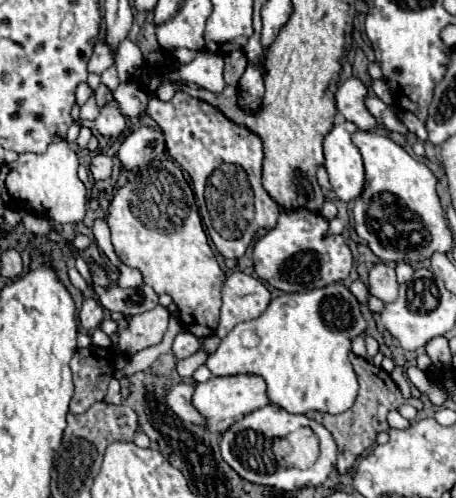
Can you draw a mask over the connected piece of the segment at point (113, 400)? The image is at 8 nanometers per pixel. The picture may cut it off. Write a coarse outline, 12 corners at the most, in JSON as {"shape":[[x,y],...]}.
{"shape":[[113,378],[105,396],[107,404],[121,402],[119,382]]}

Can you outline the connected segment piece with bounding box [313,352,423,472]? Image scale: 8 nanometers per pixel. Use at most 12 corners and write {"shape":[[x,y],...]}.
{"shape":[[349,354],[359,380],[353,408],[315,412],[333,434],[339,472],[389,430],[387,412],[403,398],[385,370]]}

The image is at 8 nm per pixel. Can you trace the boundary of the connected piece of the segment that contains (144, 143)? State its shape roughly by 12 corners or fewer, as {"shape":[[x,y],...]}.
{"shape":[[135,128],[117,156],[135,172],[165,152],[163,134]]}

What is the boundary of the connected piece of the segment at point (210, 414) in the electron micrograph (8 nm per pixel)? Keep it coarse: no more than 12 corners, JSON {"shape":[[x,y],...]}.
{"shape":[[257,374],[197,384],[193,406],[211,432],[271,400]]}

